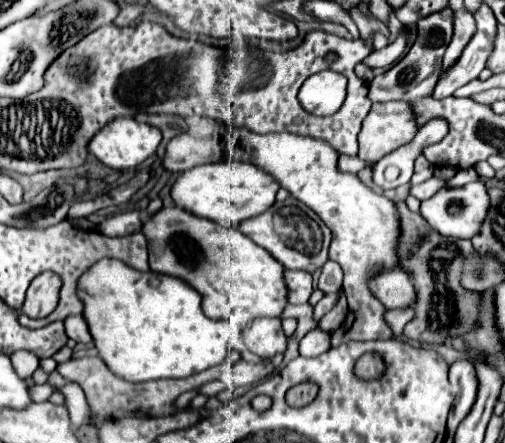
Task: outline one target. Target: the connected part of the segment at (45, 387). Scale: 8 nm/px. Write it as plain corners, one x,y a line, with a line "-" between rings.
48,382
46,384
34,384
32,386
32,400
34,402
46,402
52,392
54,392
54,386

